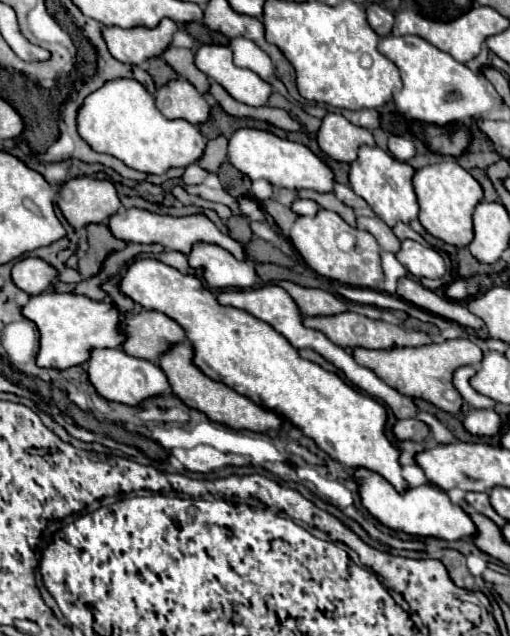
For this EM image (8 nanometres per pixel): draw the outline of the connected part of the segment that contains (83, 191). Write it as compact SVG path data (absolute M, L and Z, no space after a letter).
M75 177L61 185L57 205L65 219L79 229L89 223L105 223L113 213L117 213L121 201L111 181Z

